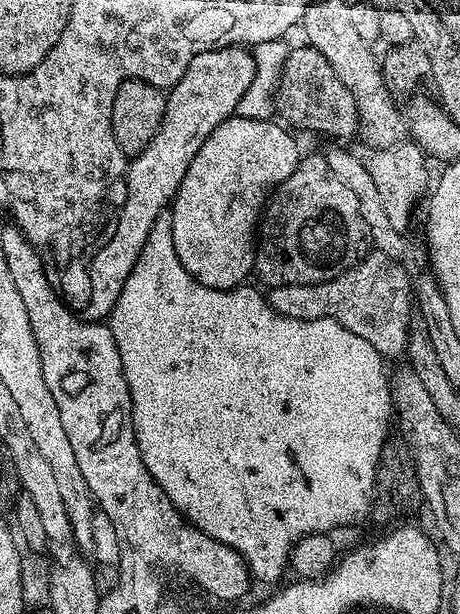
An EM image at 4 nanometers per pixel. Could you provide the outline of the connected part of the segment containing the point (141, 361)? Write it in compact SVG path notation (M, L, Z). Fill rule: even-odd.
M170 210L162 211L157 217L157 221L153 221L153 229L149 233L149 237L145 241L145 249L141 253L141 257L137 257L137 265L133 265L133 273L129 277L129 281L125 281L125 289L121 289L121 297L117 297L117 305L113 305L109 316L109 326L117 349L121 353L121 365L123 372L127 378L129 385L129 393L131 394L131 420L135 426L135 436L137 437L137 445L141 457L145 461L145 465L149 469L149 473L153 477L153 481L157 481L157 485L161 485L161 489L169 497L169 501L173 501L173 505L184 515L188 521L197 529L204 531L209 537L213 537L217 541L221 541L225 545L229 545L237 553L241 553L241 557L247 562L247 570L251 572L256 580L259 579L263 583L278 584L279 578L286 572L289 567L291 558L291 548L303 539L306 535L322 535L324 533L334 532L334 527L347 527L350 523L359 523L365 520L371 514L373 500L375 498L375 478L377 477L377 469L379 468L379 458L383 452L383 446L387 444L389 432L393 427L393 408L391 405L391 389L392 384L389 382L389 375L383 372L385 360L383 356L377 353L377 349L373 349L373 345L369 345L369 341L365 341L362 337L357 337L357 333L349 333L349 329L345 329L345 325L341 325L332 319L294 319L282 315L280 311L275 311L271 307L268 296L258 291L260 288L247 287L248 285L240 285L232 287L229 291L218 291L217 289L209 289L205 285L201 285L188 273L181 265L181 261L177 257L177 249L173 249L173 217Z

